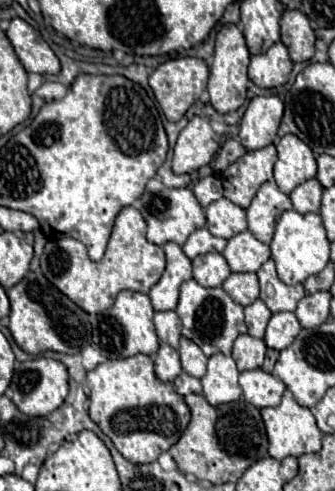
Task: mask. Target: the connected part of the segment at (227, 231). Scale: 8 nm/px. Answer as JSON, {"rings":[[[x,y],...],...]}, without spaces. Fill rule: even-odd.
{"rings":[[[221,198],[213,202],[207,208],[207,228],[211,234],[219,238],[233,238],[239,232],[247,230],[247,220],[245,220],[245,210],[229,202],[227,198]]]}

